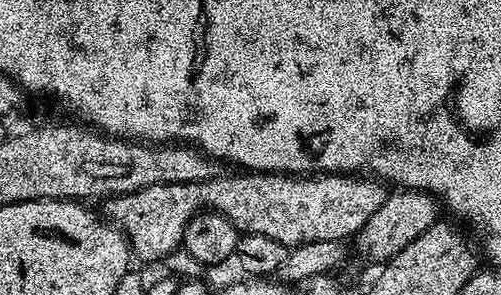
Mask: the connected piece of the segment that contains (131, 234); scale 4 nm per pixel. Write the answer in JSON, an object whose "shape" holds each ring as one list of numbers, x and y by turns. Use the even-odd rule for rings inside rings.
{"shape":[[247,170,239,175,243,176,220,174,202,180,199,184,154,184,136,192,112,196,106,201,105,216,116,228,122,230,136,261,159,260,182,245,185,226,189,226,194,216,204,210,220,212,233,222,233,226,239,229,240,233,265,234,265,238,274,238,276,242,286,244,288,249,293,249,305,242,350,241,361,226,369,222,373,214,377,214,377,210,387,201,389,195,388,189,378,179,367,174,303,175]]}

